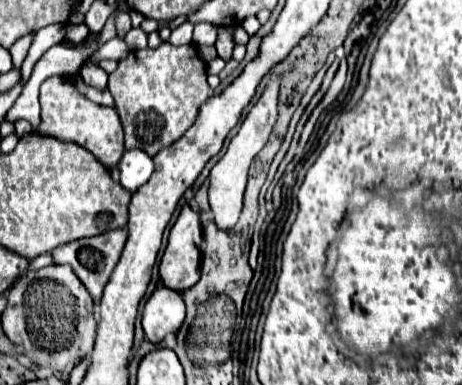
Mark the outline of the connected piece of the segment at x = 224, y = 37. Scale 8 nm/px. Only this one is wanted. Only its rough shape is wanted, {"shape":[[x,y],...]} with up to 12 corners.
{"shape":[[219,28],[215,42],[219,58],[227,62],[235,42],[229,28]]}

